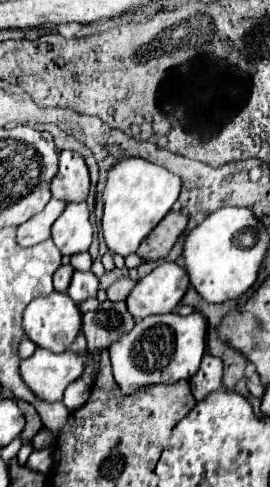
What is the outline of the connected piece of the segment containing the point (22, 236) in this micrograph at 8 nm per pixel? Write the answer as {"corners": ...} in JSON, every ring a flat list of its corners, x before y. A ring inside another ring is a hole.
{"corners":[[51,199,41,213,37,213,27,223,17,227,17,243,23,247,33,247,41,241,47,241,51,237,53,221,63,213,65,205,67,205,65,201]]}

